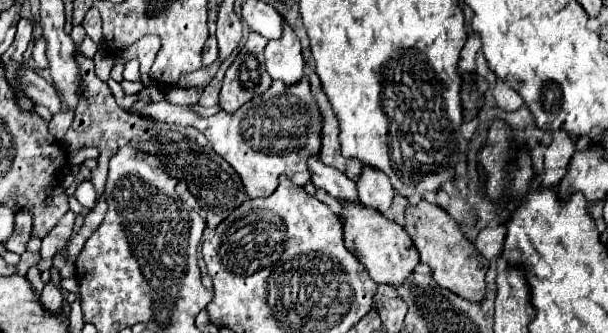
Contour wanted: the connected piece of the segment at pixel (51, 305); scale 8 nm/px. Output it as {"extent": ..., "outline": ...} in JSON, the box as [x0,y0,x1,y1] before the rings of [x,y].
{"extent":[39,281,63,311],"outline":[[[49,281],[49,283],[45,283],[39,301],[43,303],[43,307],[45,307],[47,311],[59,311],[61,305],[63,305],[63,293],[61,293],[61,289],[59,289],[57,285],[53,285],[53,283]]]}

